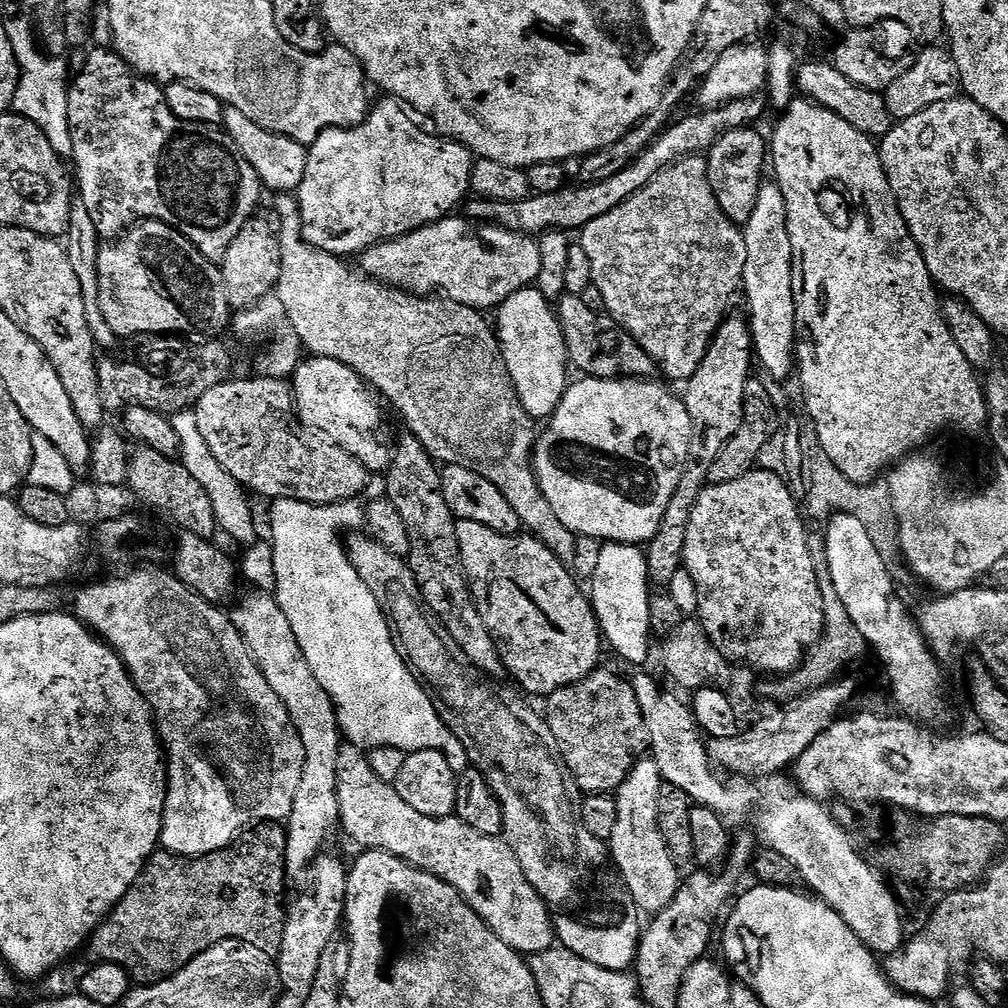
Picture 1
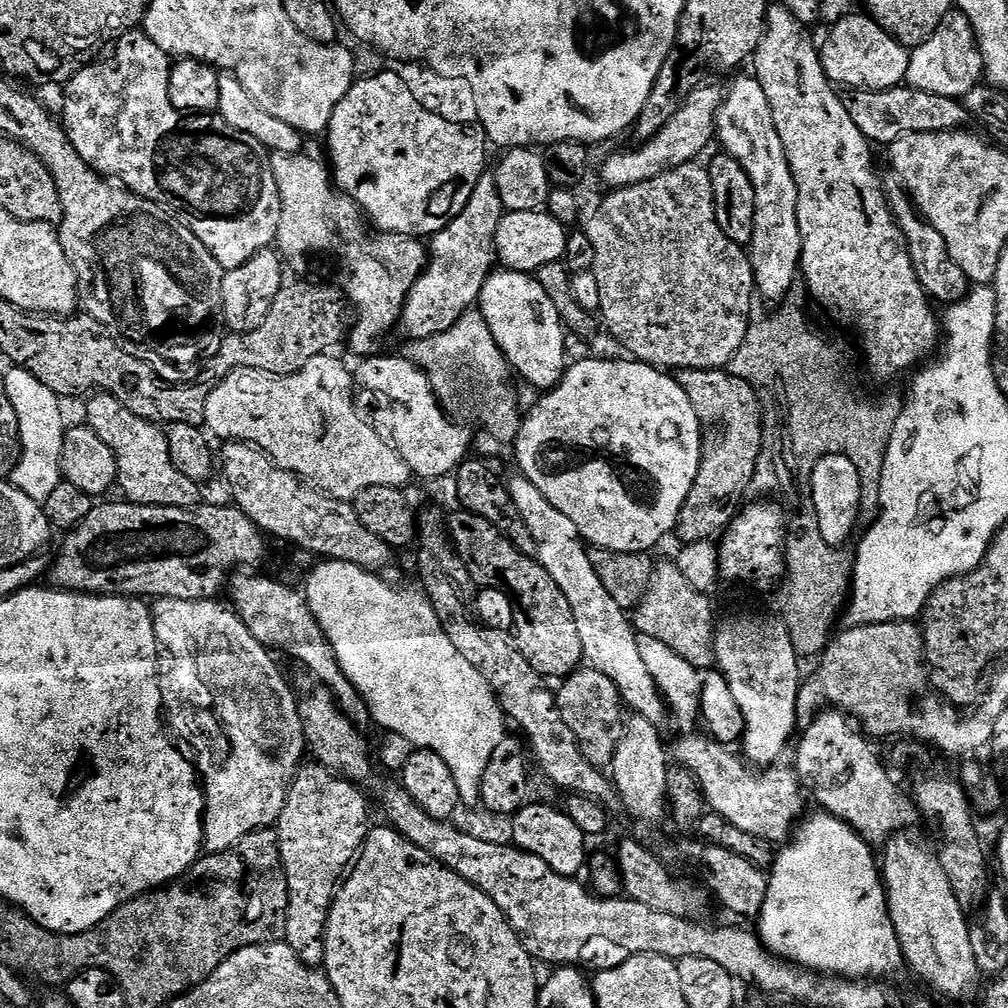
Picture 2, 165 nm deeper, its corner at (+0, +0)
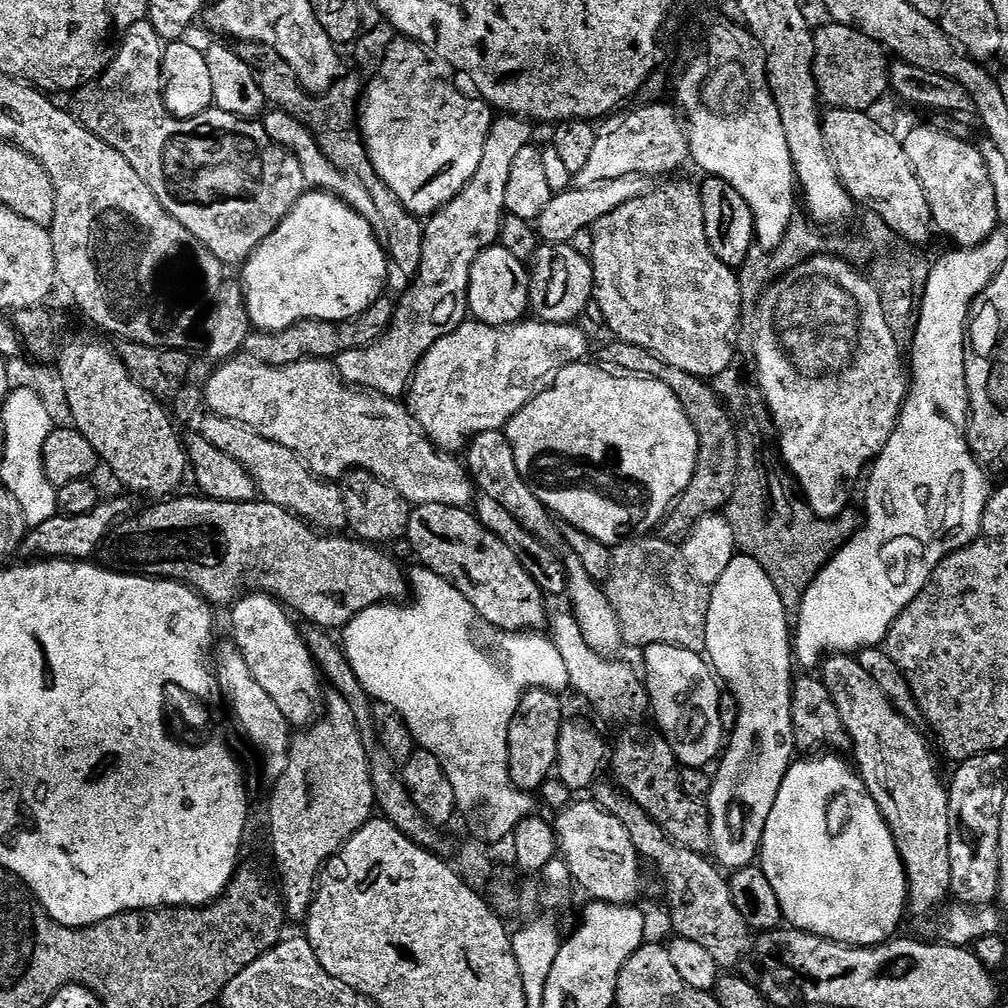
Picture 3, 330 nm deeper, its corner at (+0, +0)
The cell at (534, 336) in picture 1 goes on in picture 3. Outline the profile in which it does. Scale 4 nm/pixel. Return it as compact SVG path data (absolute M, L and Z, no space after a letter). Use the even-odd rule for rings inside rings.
M501 246L487 248L478 254L470 270L468 287L468 310L475 319L490 326L517 324L529 315L531 299L530 272L524 262Z

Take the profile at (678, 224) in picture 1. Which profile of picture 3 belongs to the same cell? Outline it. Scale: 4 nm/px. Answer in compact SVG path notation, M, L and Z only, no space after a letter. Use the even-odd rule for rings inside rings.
M676 180L673 184L664 184L653 187L652 191L645 196L635 198L634 201L626 202L610 214L606 214L591 227L594 234L594 250L590 257L594 270L594 293L595 307L600 307L600 316L608 323L608 328L613 332L617 341L634 346L642 346L642 350L650 350L662 362L670 366L678 366L678 370L686 370L686 374L694 374L701 378L715 378L722 374L722 370L733 367L732 339L736 336L736 327L740 324L740 311L744 308L746 297L740 288L740 277L714 250L710 250L710 242L706 238L706 222L702 214L702 198L700 189L688 180Z

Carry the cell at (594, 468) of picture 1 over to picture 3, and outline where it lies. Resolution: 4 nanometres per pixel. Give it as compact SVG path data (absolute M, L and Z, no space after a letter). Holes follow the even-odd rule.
M588 363L571 364L562 369L528 405L518 410L518 414L514 414L514 418L508 423L506 435L514 450L514 462L518 466L518 474L522 474L532 493L548 507L549 512L555 514L561 521L564 519L565 525L582 530L604 544L615 546L621 540L627 540L635 535L646 536L659 529L664 517L672 511L676 501L683 496L694 478L700 453L700 439L682 402L674 394L674 390L670 390L670 386L666 386L660 380L651 380L649 376L626 376L608 372L605 368L601 368L599 363Z

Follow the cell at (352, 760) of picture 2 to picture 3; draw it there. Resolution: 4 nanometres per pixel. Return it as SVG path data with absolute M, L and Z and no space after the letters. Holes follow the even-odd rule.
M252 590L241 595L231 605L230 611L231 643L235 644L242 654L246 666L250 666L250 672L254 674L262 690L266 690L266 694L274 698L274 703L278 705L278 710L282 710L289 725L311 724L322 704L322 676L316 661L312 659L312 652L308 649L308 641L302 632L300 636L299 630L296 629L297 621L290 615L289 609L276 597Z

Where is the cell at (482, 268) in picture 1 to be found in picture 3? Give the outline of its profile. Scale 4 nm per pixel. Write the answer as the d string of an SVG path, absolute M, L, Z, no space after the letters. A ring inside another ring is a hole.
M626 174L625 177L605 180L594 187L573 187L565 192L553 195L550 206L541 214L538 221L539 239L545 245L571 244L574 235L579 230L591 228L606 214L625 205L626 202L634 201L635 198L645 196L652 191L654 182L651 177L642 174Z

